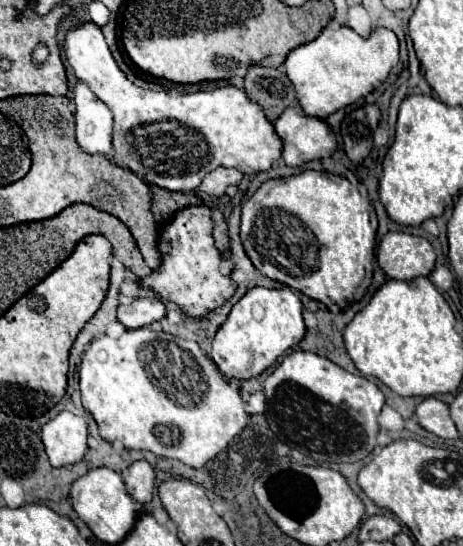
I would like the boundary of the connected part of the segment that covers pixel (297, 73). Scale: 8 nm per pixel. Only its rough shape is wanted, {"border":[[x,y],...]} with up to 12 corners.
{"border":[[323,28],[283,62],[305,114],[371,94],[399,62],[397,36]]}

